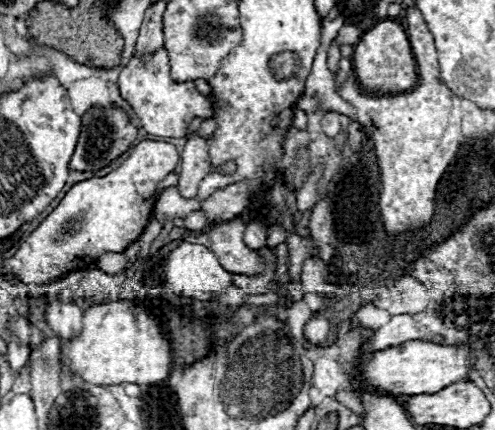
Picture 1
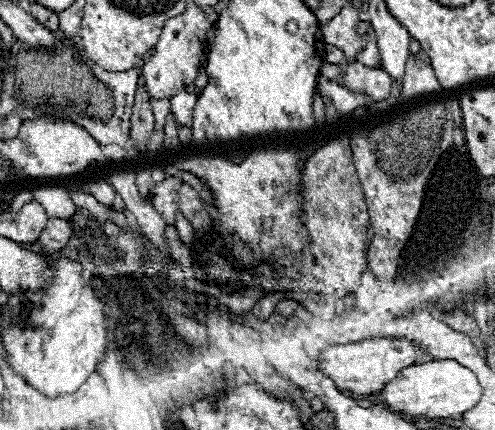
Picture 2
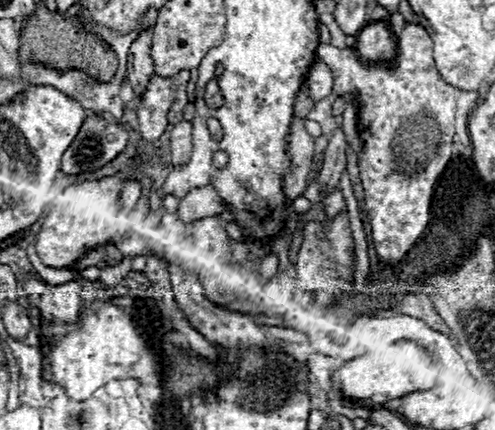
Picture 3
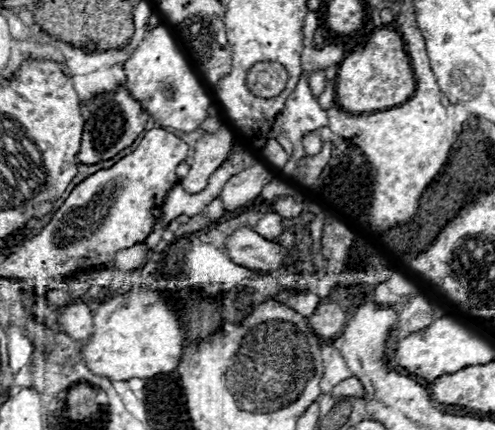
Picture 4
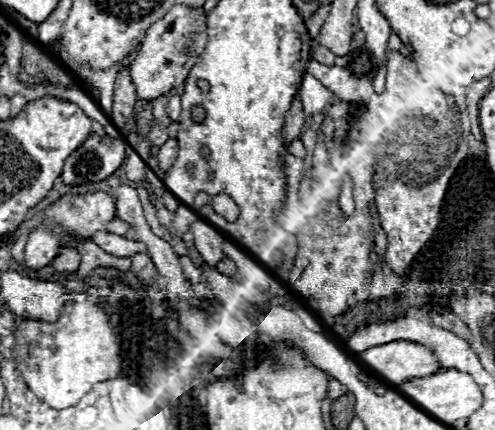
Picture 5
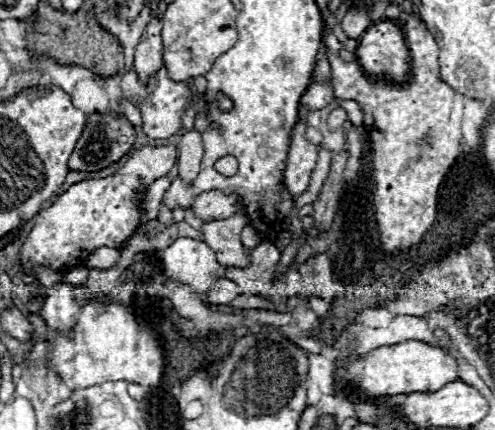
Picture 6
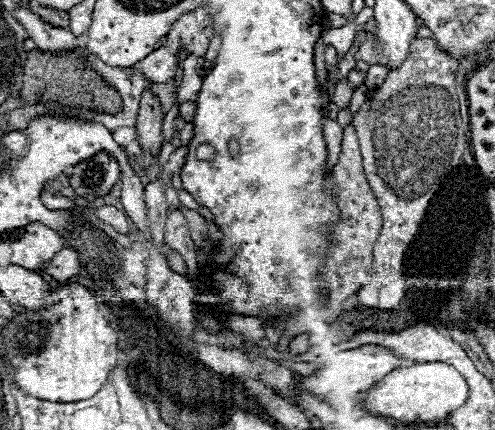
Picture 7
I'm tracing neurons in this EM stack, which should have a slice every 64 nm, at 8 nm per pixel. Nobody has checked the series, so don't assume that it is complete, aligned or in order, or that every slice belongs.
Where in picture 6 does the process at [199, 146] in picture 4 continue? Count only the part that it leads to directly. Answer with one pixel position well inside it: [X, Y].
[191, 151]

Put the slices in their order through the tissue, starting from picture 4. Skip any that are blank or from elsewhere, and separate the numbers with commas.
4, 1, 6, 3, 5, 2, 7

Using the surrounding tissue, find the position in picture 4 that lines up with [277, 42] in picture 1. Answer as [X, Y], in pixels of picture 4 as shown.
[260, 58]

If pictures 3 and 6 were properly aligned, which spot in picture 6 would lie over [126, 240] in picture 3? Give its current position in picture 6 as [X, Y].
[119, 239]

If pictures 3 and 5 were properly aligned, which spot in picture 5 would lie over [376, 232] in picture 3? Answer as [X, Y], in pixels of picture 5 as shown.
[387, 232]

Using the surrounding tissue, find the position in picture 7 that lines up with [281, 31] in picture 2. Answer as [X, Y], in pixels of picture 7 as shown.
[283, 6]

